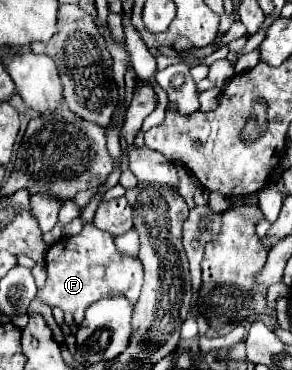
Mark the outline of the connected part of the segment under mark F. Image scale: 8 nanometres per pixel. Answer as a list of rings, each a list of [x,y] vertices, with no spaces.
[[[85,224],[77,236],[55,242],[45,256],[45,262],[49,276],[45,286],[37,292],[37,298],[49,308],[61,308],[63,312],[73,314],[75,322],[81,322],[85,310],[101,298],[121,294],[131,302],[137,302],[143,286],[143,266],[139,258],[119,254],[113,236],[105,234],[93,224]]]

